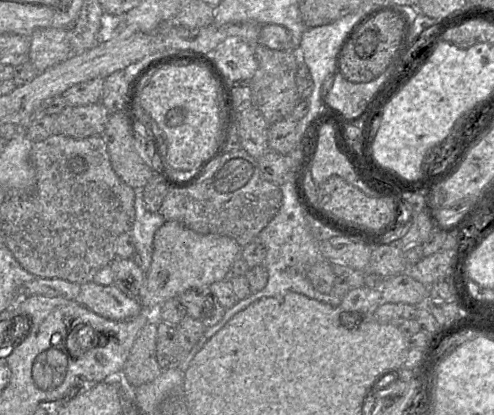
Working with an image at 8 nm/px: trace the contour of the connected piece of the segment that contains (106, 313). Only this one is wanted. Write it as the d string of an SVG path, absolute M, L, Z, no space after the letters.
M83 283L76 301L98 315L116 321L132 319L141 311L137 298L127 296L113 284Z

